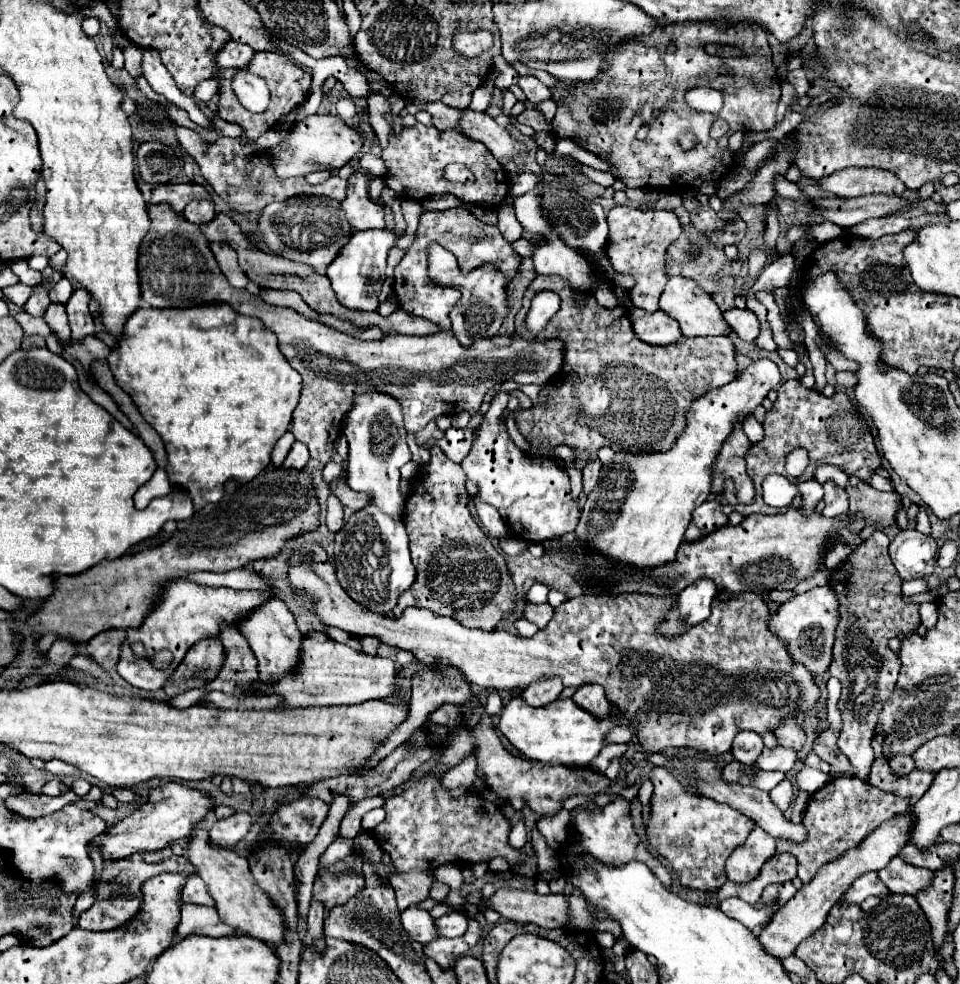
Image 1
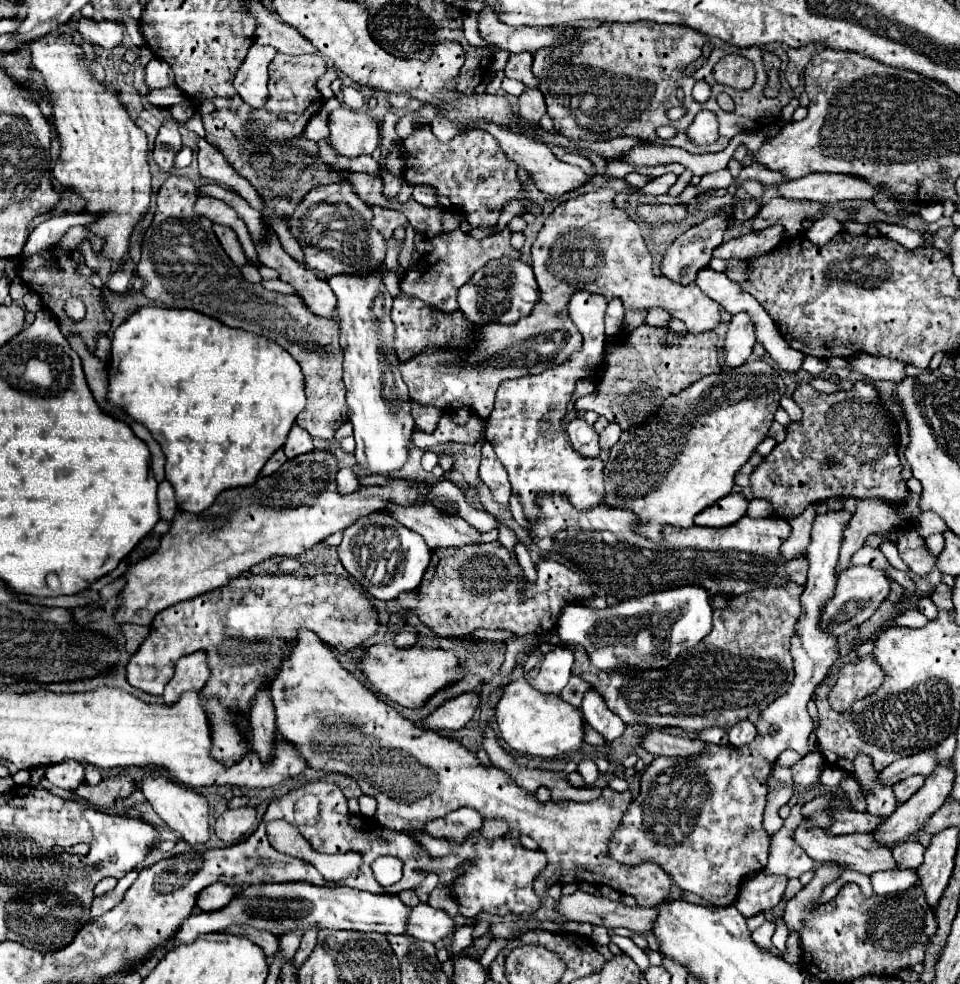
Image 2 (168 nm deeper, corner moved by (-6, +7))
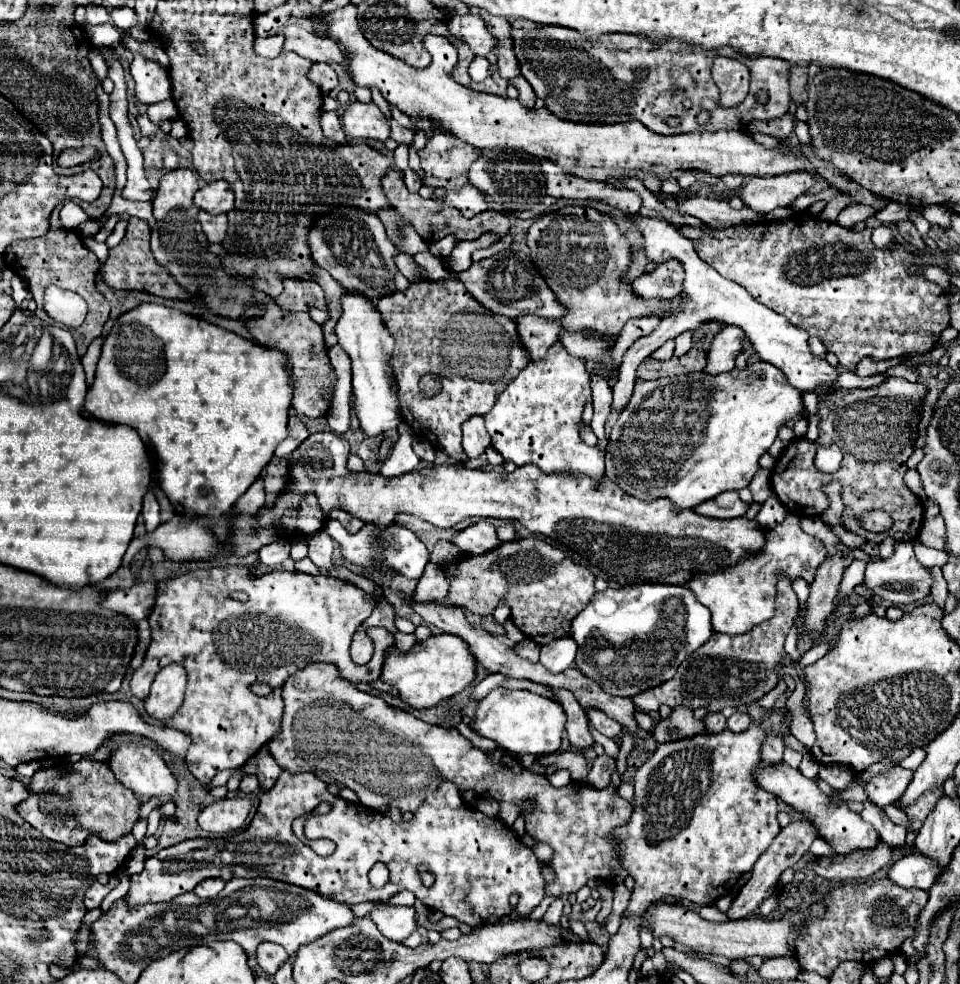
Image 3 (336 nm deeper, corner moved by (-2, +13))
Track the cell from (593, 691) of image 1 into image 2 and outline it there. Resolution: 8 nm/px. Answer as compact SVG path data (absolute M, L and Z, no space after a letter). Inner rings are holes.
M590 688L586 694L584 694L584 700L582 700L582 712L584 712L584 718L586 722L598 730L608 742L616 740L618 736L622 736L626 724L622 722L622 718L618 714L614 714L608 706L606 706L606 700L602 698L602 694L596 690L596 688Z

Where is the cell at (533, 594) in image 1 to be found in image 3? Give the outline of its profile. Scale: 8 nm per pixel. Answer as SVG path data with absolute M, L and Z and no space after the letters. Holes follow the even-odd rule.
M634 584L634 586L626 586L626 588L606 588L604 592L596 592L594 598L588 602L588 606L574 618L572 622L572 638L576 640L578 644L578 654L576 654L576 668L588 676L590 680L594 680L606 694L610 696L620 696L620 698L634 698L636 694L644 692L644 690L650 690L650 688L656 688L668 680L674 678L676 670L680 668L680 664L694 652L698 650L708 638L712 636L712 624L710 624L710 610L706 610L706 606L702 606L692 594L690 590L686 590L684 586L670 586L670 584Z

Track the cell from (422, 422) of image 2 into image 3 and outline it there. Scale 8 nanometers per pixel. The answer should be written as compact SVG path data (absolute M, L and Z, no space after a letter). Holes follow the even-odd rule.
M454 278L410 284L406 292L378 298L374 306L396 340L390 366L398 384L402 420L436 450L458 462L466 462L468 456L462 450L460 426L472 416L488 414L498 394L532 362L518 338L514 320L486 310ZM426 374L442 378L442 390L432 398L422 396L418 386Z

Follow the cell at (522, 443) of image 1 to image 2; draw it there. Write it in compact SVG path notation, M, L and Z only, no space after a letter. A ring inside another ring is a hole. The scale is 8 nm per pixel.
M574 418L568 426L568 438L572 448L584 456L584 458L596 458L600 454L598 446L598 434L594 432L594 426L586 424L584 418Z

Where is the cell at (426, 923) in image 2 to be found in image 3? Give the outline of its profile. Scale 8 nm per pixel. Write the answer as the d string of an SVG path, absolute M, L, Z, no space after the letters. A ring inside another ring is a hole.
M380 904L370 912L370 918L376 924L376 928L388 940L394 940L394 942L408 938L418 928L414 908L406 908L406 906Z

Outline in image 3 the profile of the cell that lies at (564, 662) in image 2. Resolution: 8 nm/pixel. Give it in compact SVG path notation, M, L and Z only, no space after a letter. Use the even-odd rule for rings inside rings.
M566 636L566 638L556 638L554 642L548 642L540 648L540 662L554 674L566 670L572 666L574 656L576 656L576 642Z

